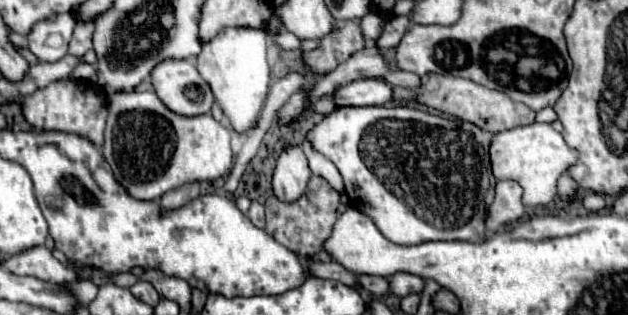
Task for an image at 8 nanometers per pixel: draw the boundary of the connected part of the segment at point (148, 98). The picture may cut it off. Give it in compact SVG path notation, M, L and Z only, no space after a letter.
M153 91L113 93L107 97L107 129L103 155L129 195L157 201L173 187L193 181L213 181L233 165L231 133L211 115L183 117L169 111Z

